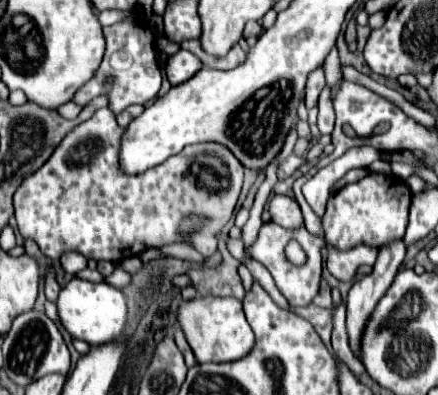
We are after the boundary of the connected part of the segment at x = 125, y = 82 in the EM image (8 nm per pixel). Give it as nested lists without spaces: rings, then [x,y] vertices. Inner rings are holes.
[[[135,16],[135,18],[127,18],[113,26],[103,28],[103,34],[107,40],[107,50],[105,50],[103,62],[97,68],[97,72],[93,74],[93,78],[77,90],[77,94],[73,96],[73,102],[79,104],[81,108],[87,106],[95,96],[99,96],[101,92],[107,90],[107,86],[105,86],[107,76],[113,78],[113,84],[111,84],[111,112],[113,114],[119,114],[133,104],[151,102],[161,88],[161,68],[157,62],[153,30],[147,24],[143,24],[141,18]]]

